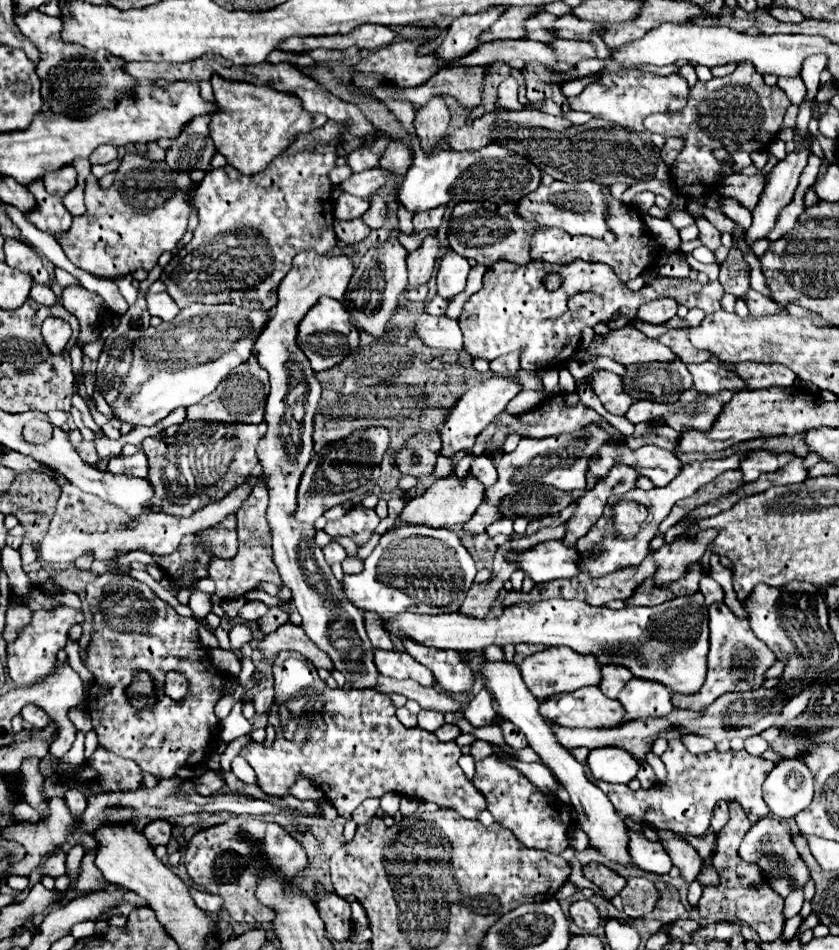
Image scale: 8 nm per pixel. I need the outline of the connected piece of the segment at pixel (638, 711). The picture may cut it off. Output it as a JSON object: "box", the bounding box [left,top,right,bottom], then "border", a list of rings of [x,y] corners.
{"box":[618,679,674,719],"border":[[[632,679],[618,695],[618,701],[626,709],[626,719],[640,717],[662,717],[668,715],[674,707],[670,703],[670,689],[656,681]]]}

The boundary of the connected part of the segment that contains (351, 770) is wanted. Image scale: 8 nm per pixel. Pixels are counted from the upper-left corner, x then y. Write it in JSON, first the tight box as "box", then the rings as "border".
{"box":[240,651,484,821],"border":[[[284,651],[274,661],[274,691],[276,699],[270,709],[270,723],[276,729],[276,739],[270,747],[250,743],[240,755],[256,771],[258,787],[270,797],[284,797],[298,779],[308,779],[318,785],[324,799],[332,803],[338,815],[346,821],[352,819],[352,811],[370,797],[382,797],[386,793],[398,793],[418,801],[432,801],[438,807],[448,807],[458,811],[466,819],[476,819],[484,809],[484,795],[472,785],[458,765],[461,749],[454,741],[442,743],[434,733],[420,727],[404,727],[388,695],[380,695],[372,689],[330,689],[320,677],[310,661],[304,661],[298,653]]]}

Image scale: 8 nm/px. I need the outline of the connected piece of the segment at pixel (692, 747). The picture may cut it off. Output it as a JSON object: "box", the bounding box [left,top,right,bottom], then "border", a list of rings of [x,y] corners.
{"box":[682,733,716,753],"border":[[[688,733],[688,735],[684,735],[682,737],[682,743],[686,745],[686,749],[690,751],[690,753],[708,753],[708,751],[714,751],[716,749],[716,743],[714,741],[708,741],[706,737],[696,737],[696,735],[692,735],[692,733]]]}

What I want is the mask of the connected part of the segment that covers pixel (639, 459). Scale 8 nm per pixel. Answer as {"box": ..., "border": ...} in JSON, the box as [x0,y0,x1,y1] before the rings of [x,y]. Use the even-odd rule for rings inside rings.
{"box":[590,445,682,487],"border":[[[644,445],[636,451],[630,451],[626,447],[614,449],[614,447],[602,447],[600,451],[600,463],[590,463],[590,471],[596,477],[606,477],[614,461],[626,463],[640,471],[640,475],[652,479],[656,487],[668,485],[676,473],[682,469],[682,461],[668,449],[660,449],[656,445]]]}

